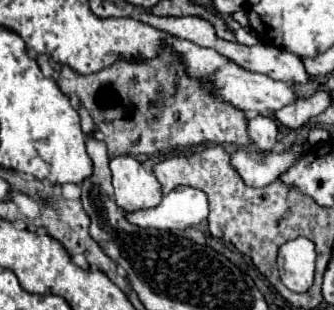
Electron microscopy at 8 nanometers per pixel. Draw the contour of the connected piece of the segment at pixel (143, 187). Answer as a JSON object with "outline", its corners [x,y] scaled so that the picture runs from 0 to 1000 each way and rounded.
{"outline":[[[350,500],[332,513],[344,648],[368,681],[446,674],[482,655],[488,616],[470,571],[392,500]]]}

